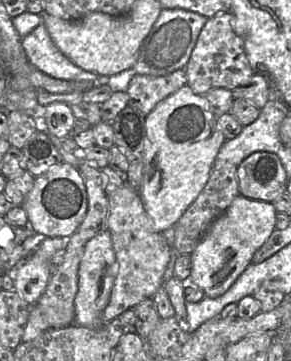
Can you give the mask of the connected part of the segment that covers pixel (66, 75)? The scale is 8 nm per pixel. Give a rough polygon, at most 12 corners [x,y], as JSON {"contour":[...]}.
{"contour":[[43,22],[21,37],[28,62],[66,81],[109,77],[75,65],[53,43]]}

